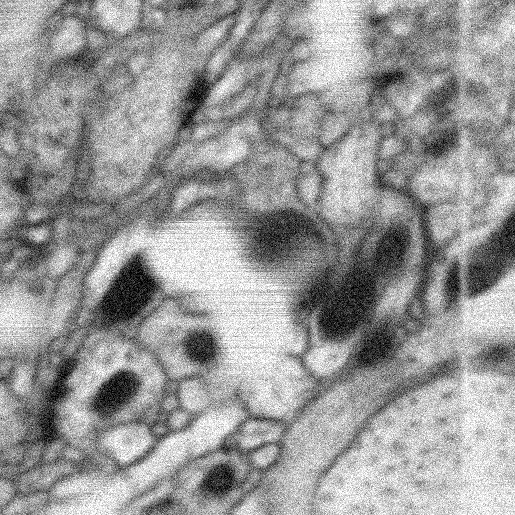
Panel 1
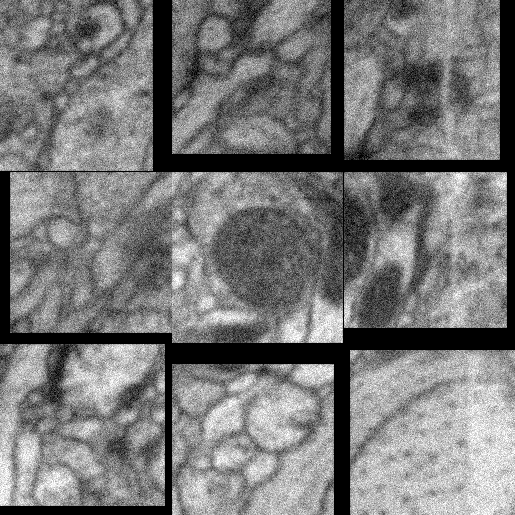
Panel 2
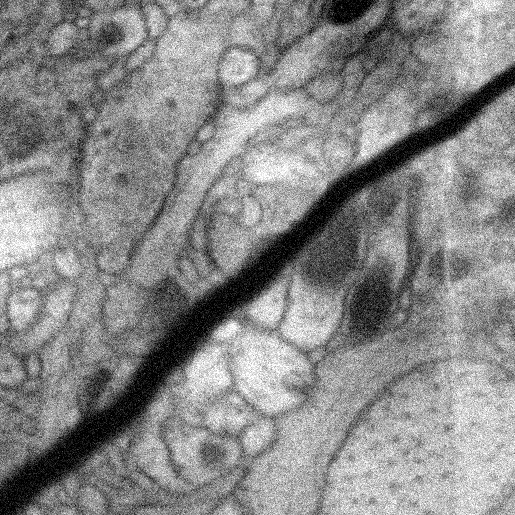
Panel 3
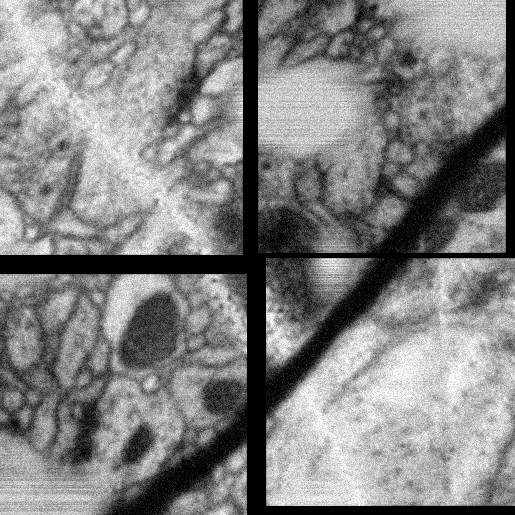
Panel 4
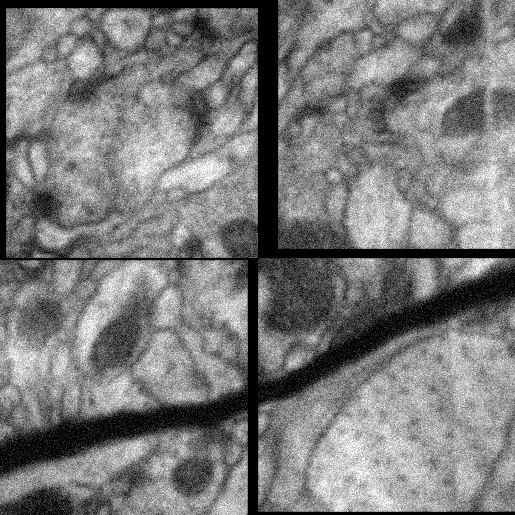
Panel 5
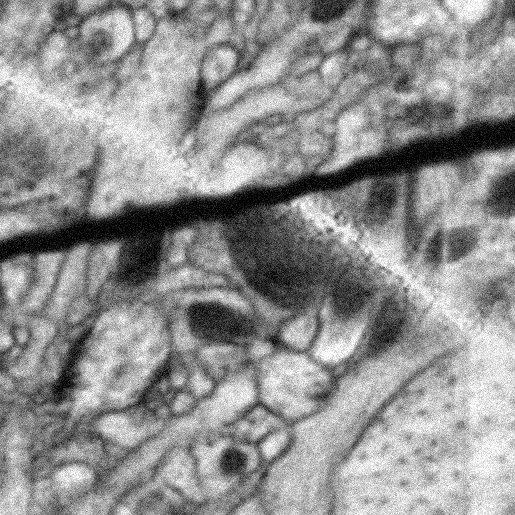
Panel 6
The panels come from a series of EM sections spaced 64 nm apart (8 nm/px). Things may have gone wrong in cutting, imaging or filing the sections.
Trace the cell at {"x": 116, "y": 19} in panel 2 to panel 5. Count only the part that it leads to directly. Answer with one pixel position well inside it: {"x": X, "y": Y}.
{"x": 126, "y": 26}

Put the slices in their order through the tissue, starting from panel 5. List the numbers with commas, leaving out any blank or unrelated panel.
5, 1, 4, 6, 3, 2

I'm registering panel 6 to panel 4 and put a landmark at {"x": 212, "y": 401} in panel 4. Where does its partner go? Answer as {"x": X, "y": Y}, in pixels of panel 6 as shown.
{"x": 196, "y": 325}

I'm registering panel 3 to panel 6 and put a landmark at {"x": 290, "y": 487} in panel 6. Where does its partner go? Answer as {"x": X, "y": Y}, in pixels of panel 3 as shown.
{"x": 275, "y": 485}

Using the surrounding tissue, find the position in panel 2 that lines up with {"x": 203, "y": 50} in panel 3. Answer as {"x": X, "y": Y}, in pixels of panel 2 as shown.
{"x": 182, "y": 22}

